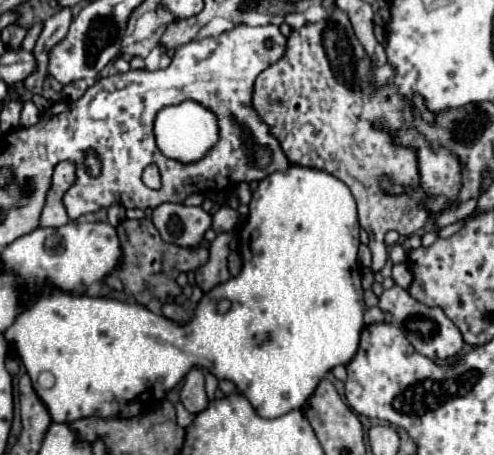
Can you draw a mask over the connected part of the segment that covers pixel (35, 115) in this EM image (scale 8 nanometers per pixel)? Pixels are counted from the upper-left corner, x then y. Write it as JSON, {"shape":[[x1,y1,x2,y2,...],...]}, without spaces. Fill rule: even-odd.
{"shape":[[26,101,24,103,24,109,22,109,22,117,20,117,20,125,22,127,32,127,40,121,40,111,38,107,32,103,32,101]]}

